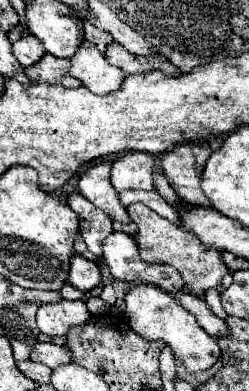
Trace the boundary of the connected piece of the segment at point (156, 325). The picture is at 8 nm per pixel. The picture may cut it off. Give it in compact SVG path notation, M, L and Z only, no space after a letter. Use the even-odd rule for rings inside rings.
M151 284L133 286L125 296L125 318L131 330L135 330L139 336L147 340L163 340L171 348L173 358L181 360L187 372L203 372L211 368L221 354L217 338L209 336L197 324L197 320L175 298L171 298L171 294L163 292L157 286Z

